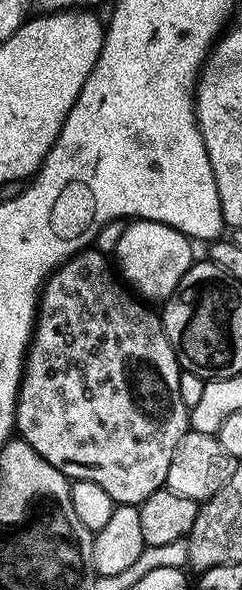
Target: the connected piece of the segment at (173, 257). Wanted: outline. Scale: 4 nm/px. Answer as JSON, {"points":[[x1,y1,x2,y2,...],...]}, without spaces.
{"points":[[139,218,126,226,128,227,122,234,115,250,120,277,142,299,164,300,171,297,179,280,183,280,183,276,189,271,195,260,191,248,192,241,177,229,153,218]]}

